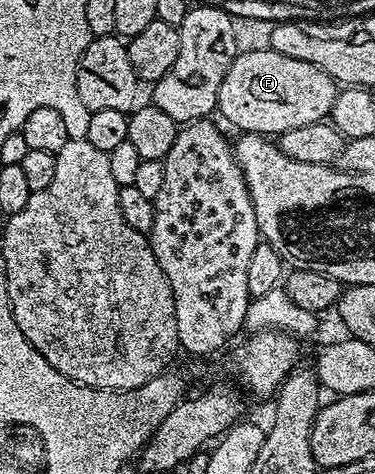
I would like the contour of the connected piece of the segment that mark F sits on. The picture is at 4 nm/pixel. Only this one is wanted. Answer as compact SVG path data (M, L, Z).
M263 46L253 49L252 52L240 51L233 66L229 66L229 74L225 74L221 82L217 112L233 127L239 128L240 133L257 132L260 136L275 138L285 130L297 130L297 126L326 121L331 115L336 91L337 81L325 70L297 58L285 58L285 54L277 54L269 46Z

